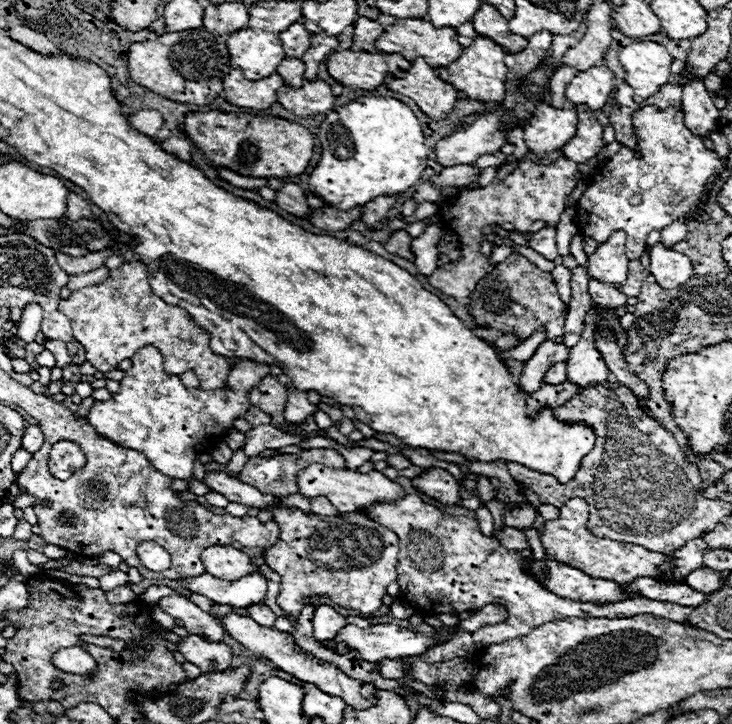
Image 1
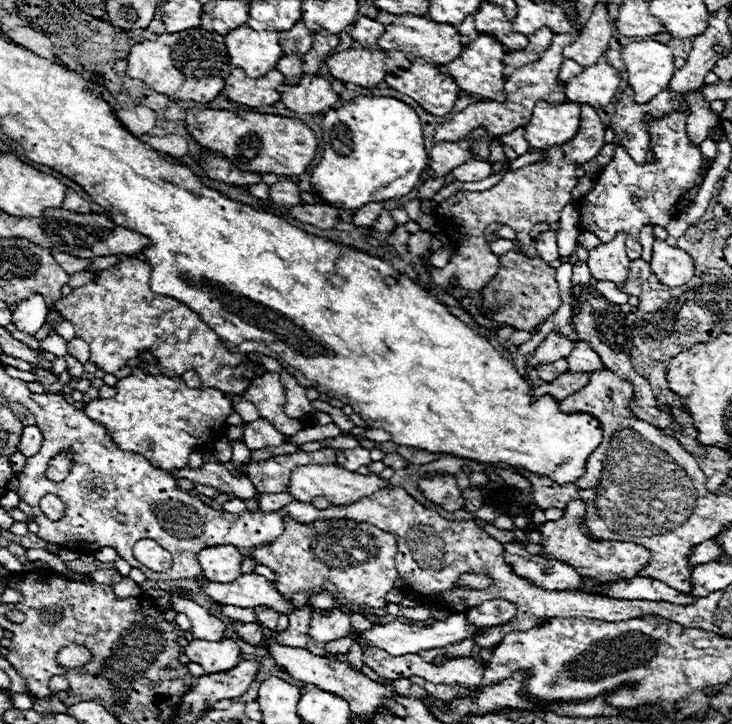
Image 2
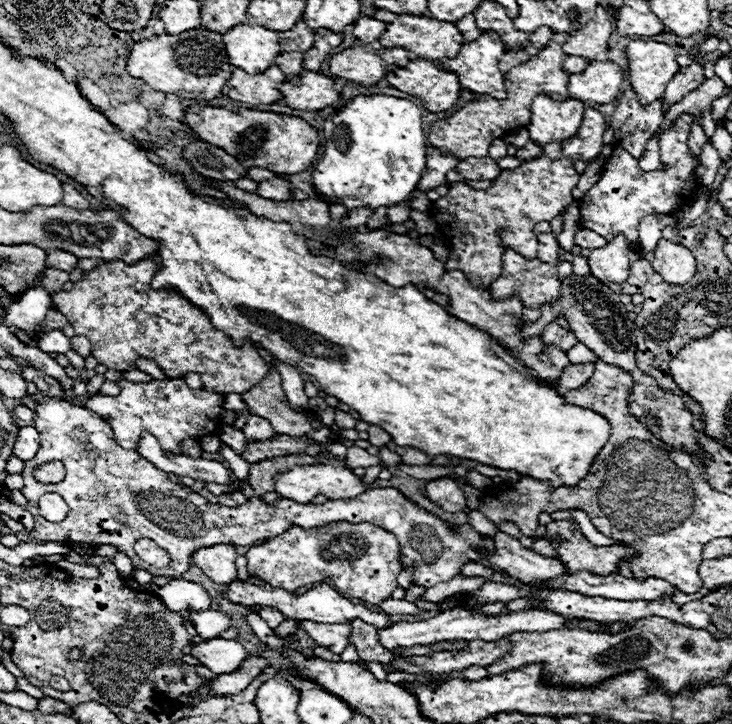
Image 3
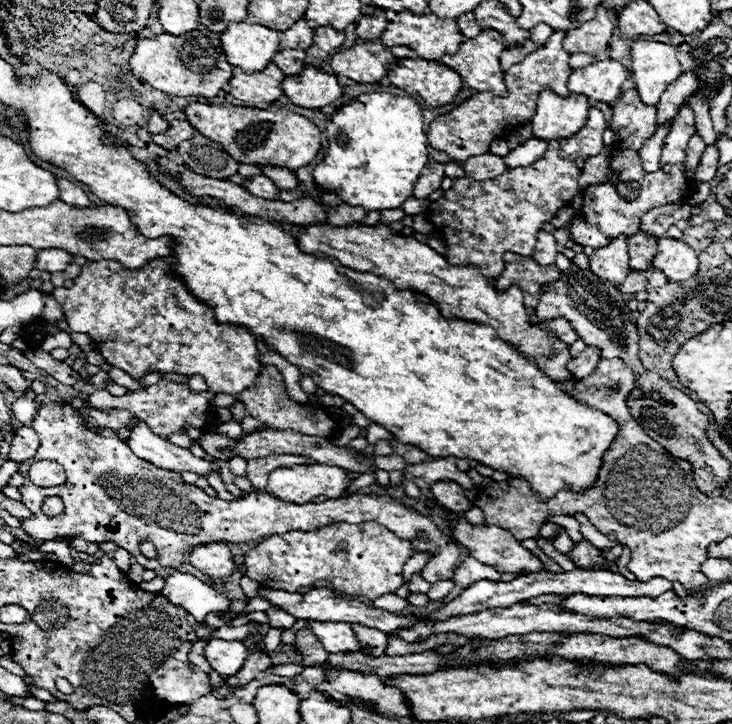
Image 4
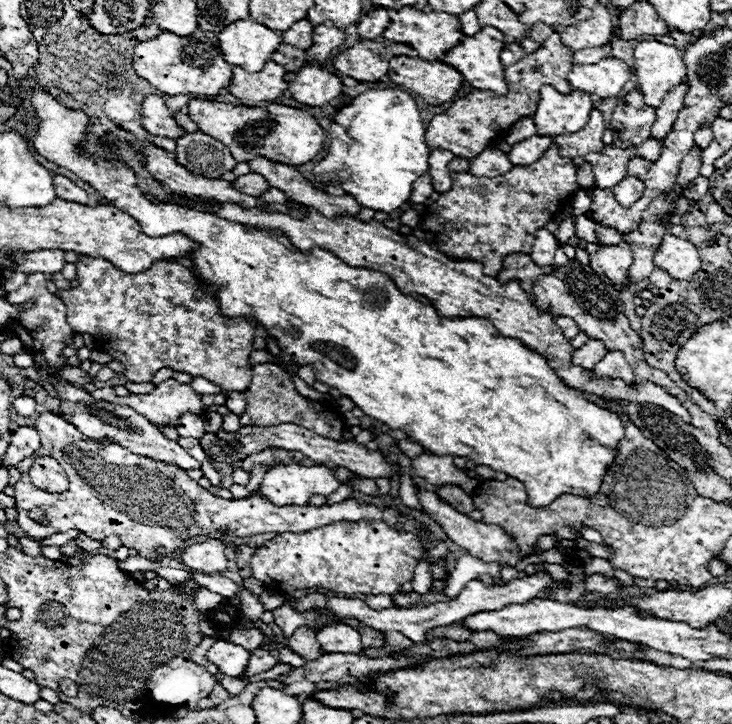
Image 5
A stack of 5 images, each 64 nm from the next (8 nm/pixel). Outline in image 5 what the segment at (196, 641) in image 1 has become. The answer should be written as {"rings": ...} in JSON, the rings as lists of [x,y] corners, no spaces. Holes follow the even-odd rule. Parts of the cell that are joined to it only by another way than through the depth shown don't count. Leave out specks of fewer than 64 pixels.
{"rings":[[[218,640],[208,652],[206,658],[218,666],[222,674],[228,674],[232,678],[242,678],[250,660],[250,652],[242,646],[234,646],[226,640]]]}

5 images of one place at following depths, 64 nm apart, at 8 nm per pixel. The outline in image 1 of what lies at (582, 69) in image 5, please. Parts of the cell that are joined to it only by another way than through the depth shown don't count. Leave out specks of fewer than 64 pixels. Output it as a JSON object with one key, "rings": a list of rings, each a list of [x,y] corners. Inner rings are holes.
{"rings":[[[592,66],[586,72],[578,72],[566,86],[566,100],[572,104],[586,104],[592,110],[600,110],[614,90],[614,72],[608,66]]]}

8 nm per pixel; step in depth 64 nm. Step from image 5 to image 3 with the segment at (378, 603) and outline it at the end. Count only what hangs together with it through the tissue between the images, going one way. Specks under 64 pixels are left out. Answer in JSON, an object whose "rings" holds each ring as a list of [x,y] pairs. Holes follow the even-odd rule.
{"rings":[[[386,598],[384,602],[378,604],[378,608],[382,612],[388,612],[390,616],[396,616],[396,614],[420,614],[422,610],[418,610],[412,602],[406,602],[406,600],[394,600],[394,598]]]}

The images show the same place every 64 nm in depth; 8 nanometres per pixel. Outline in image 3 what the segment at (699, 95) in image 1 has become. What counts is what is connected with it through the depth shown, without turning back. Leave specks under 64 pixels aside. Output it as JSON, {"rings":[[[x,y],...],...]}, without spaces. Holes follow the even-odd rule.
{"rings":[[[694,118],[694,124],[692,124],[692,130],[690,130],[690,136],[688,136],[688,148],[690,148],[690,152],[692,152],[692,156],[700,156],[700,150],[702,150],[702,146],[708,142],[708,138],[704,136],[704,130],[702,130],[702,126],[698,124],[698,120]]]}

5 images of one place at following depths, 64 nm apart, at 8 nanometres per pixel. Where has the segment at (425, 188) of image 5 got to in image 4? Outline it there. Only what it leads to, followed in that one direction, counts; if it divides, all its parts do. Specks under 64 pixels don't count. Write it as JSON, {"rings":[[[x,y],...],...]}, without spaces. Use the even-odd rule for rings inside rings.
{"rings":[[[428,162],[428,168],[424,168],[424,172],[420,172],[420,180],[416,180],[414,198],[426,200],[428,194],[432,194],[432,192],[436,192],[440,188],[442,176],[444,176],[444,166]]]}

